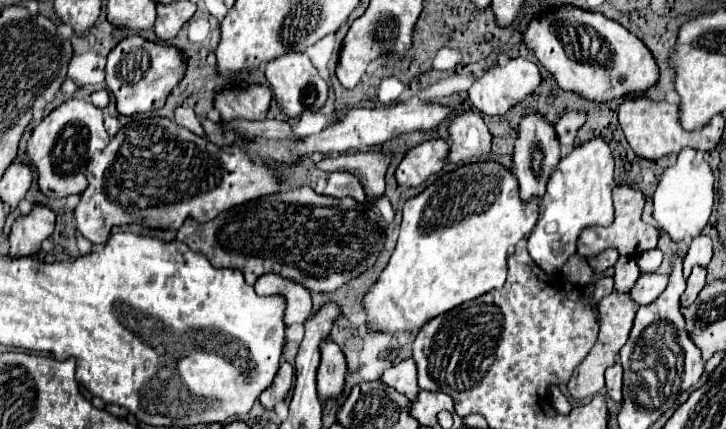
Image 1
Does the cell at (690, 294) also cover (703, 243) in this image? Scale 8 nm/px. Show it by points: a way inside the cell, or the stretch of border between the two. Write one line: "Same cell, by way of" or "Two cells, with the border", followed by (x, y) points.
Two cells, with the border (686, 279), (691, 275), (692, 269), (695, 266), (706, 267)

